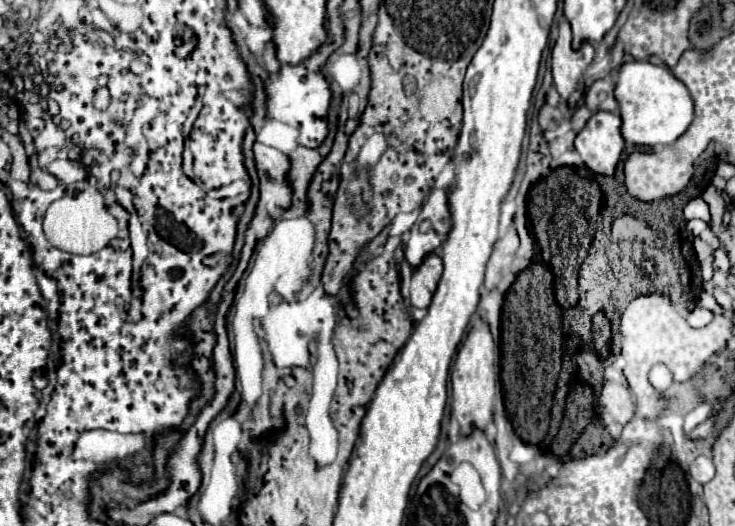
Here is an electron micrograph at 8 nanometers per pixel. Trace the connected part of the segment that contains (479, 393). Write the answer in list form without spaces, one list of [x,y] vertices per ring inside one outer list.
[[[481,319],[477,325],[473,325],[465,337],[465,343],[461,345],[457,359],[453,363],[451,371],[451,409],[461,425],[461,433],[469,435],[471,425],[477,425],[479,429],[485,429],[491,415],[493,415],[493,397],[495,397],[495,360],[497,358],[496,344],[493,335],[489,331],[489,323]]]

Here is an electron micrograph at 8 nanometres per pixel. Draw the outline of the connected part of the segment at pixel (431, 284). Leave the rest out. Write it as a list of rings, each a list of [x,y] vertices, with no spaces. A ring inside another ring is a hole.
[[[429,253],[421,261],[419,267],[415,267],[411,277],[411,305],[413,307],[429,307],[433,299],[433,291],[437,289],[437,283],[443,273],[443,263],[439,253]]]

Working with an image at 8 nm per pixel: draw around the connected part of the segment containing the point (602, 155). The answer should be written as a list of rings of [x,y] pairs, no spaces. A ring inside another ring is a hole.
[[[597,111],[575,137],[575,149],[583,163],[601,175],[613,175],[623,151],[621,119],[609,111]]]

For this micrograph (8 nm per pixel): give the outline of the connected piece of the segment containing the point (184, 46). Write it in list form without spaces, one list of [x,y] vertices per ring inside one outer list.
[[[190,29],[188,32],[184,32],[183,36],[181,37],[181,41],[176,48],[176,55],[178,57],[187,58],[189,54],[194,50],[198,42],[198,36],[193,33]]]

